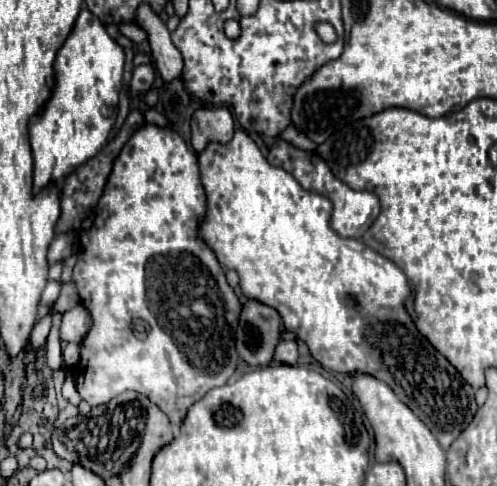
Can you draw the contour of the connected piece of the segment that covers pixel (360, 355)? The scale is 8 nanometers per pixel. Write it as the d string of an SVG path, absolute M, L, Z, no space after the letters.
M241 129L235 131L227 145L209 143L205 151L199 153L199 171L207 195L207 213L199 219L197 235L207 243L221 265L237 271L243 295L273 307L281 315L285 329L297 333L325 369L345 375L367 373L387 383L429 427L439 445L449 449L477 411L475 391L415 329L403 307L403 301L409 295L409 283L403 271L359 239L339 237L329 227L331 201L319 193L301 189L293 175L271 165L255 141Z

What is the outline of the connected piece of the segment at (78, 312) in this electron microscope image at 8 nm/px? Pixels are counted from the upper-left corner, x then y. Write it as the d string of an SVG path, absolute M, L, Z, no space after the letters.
M75 305L73 309L63 313L61 341L81 343L89 331L89 325L91 325L91 317L89 317L87 309L83 309L83 305Z

